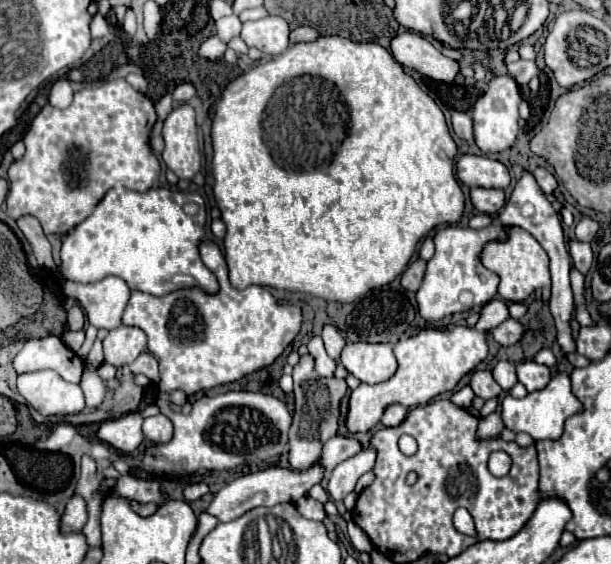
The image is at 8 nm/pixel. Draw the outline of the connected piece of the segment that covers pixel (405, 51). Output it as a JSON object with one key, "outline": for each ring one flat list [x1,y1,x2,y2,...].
{"outline":[[406,31,402,35,396,35,390,41,390,51,400,65,410,67,434,81,448,83,458,73,458,63,444,57,426,37,418,33]]}

